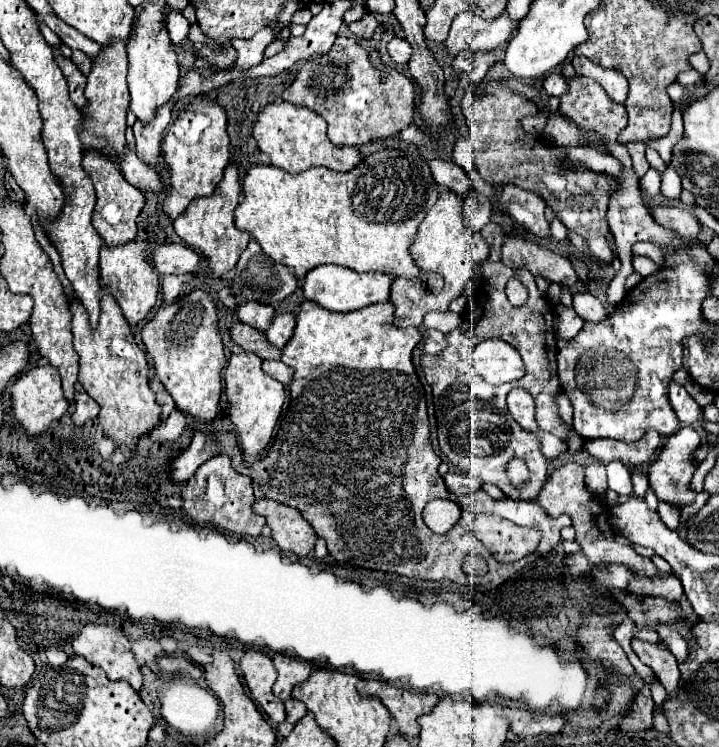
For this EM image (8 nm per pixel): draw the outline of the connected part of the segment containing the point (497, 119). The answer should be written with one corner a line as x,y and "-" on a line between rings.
489,80
473,86
465,92
461,101
462,113
471,135
473,152
477,158
477,172
489,184
515,184
523,190
539,194
555,212
555,216
567,226
567,230
577,232
585,238
591,254
601,262
609,264
613,260
607,244
607,204
609,196
615,192
617,184
613,176
603,176
579,168
575,172
561,172
555,148
545,146
537,136
527,134
519,120
533,114
533,102
521,94
511,92
501,80

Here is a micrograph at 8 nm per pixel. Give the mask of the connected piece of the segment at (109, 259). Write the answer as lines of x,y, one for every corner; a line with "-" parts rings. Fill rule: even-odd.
127,242
121,246
113,246
113,248
109,248
109,246
101,248
99,272
101,272
103,286
115,298
125,320
131,326
143,322
157,302
159,276
157,276
157,272
153,272
153,266
149,264
149,248
151,248
151,244
147,244
147,242

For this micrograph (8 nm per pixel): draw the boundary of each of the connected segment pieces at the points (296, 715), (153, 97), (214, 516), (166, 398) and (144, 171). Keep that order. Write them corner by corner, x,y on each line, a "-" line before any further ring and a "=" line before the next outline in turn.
289,698
285,702
285,712
287,712
287,722
291,722
291,724
297,724
307,714
305,706
297,704
297,700
293,700
293,698
=
145,2
137,22
135,34
127,40
127,62
129,62
129,94
131,94
131,112
141,120
151,120
157,106
165,104
169,96
177,90
179,84
179,62
175,48
167,34
167,14
169,8
163,2
=
225,454
213,456
203,466
199,466
199,470
185,484
181,496
183,496
183,510
195,522
215,524
233,534
247,534
251,538
257,538
261,534
261,528
265,526
265,518
253,514
253,510
251,510
251,506
255,502
251,478
235,472
229,456
225,456
=
151,380
151,390
153,390
155,396
157,396
157,404
163,408
163,418
167,418
169,412
175,408
173,398
171,398
167,392
163,392
161,384
157,384
157,380
=
125,150
125,160
121,160
119,170
123,172
123,176
129,184
143,188
145,192
161,194
165,188
159,180
159,174
151,166
147,166
143,160
139,160
137,154
131,150

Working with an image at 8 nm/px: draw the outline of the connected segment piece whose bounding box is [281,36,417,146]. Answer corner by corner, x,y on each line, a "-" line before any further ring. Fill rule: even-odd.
339,36
327,54
307,62
299,70
295,82
281,98
317,112
327,122
327,136
335,146
361,146
397,134
413,120
417,86
405,74
395,72
395,68
385,66
385,74
387,80
383,82
369,60
369,52
353,38

